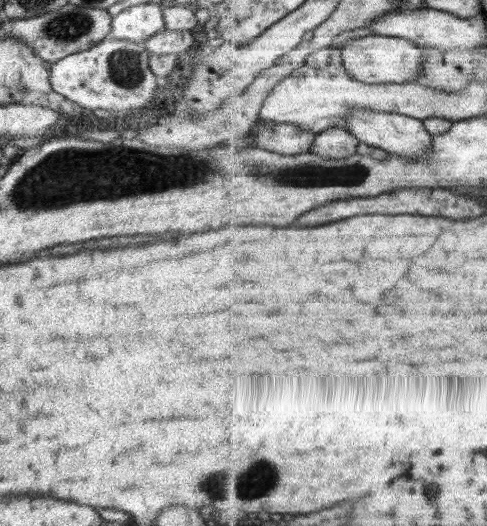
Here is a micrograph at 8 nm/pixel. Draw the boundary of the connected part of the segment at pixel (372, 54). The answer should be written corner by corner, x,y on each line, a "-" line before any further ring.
368,35
350,39
342,49
344,65
351,76
369,84
414,82
424,69
424,49
410,38

